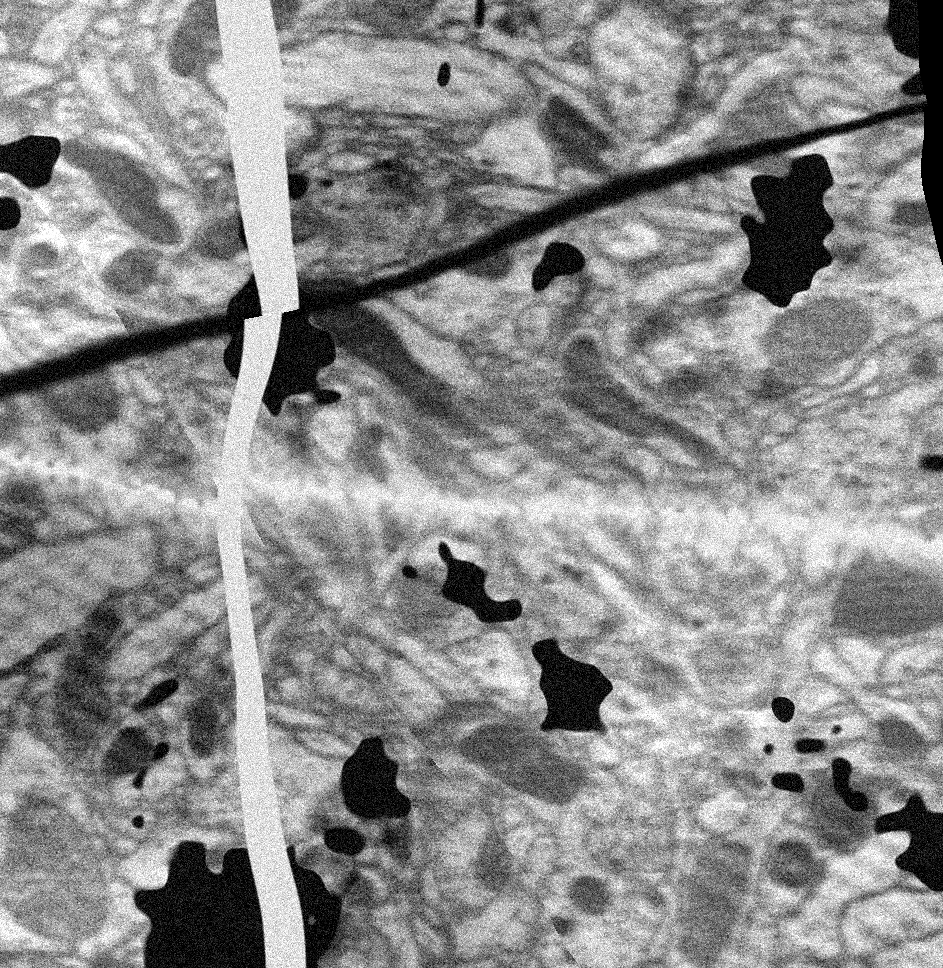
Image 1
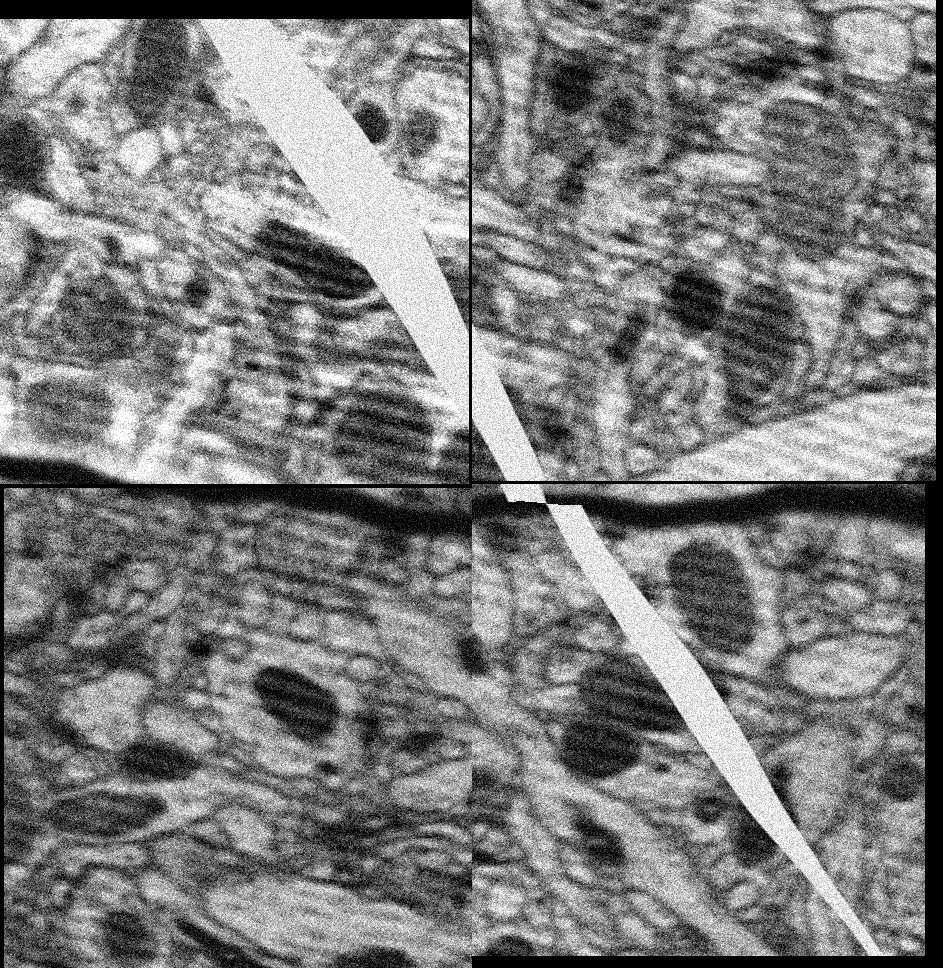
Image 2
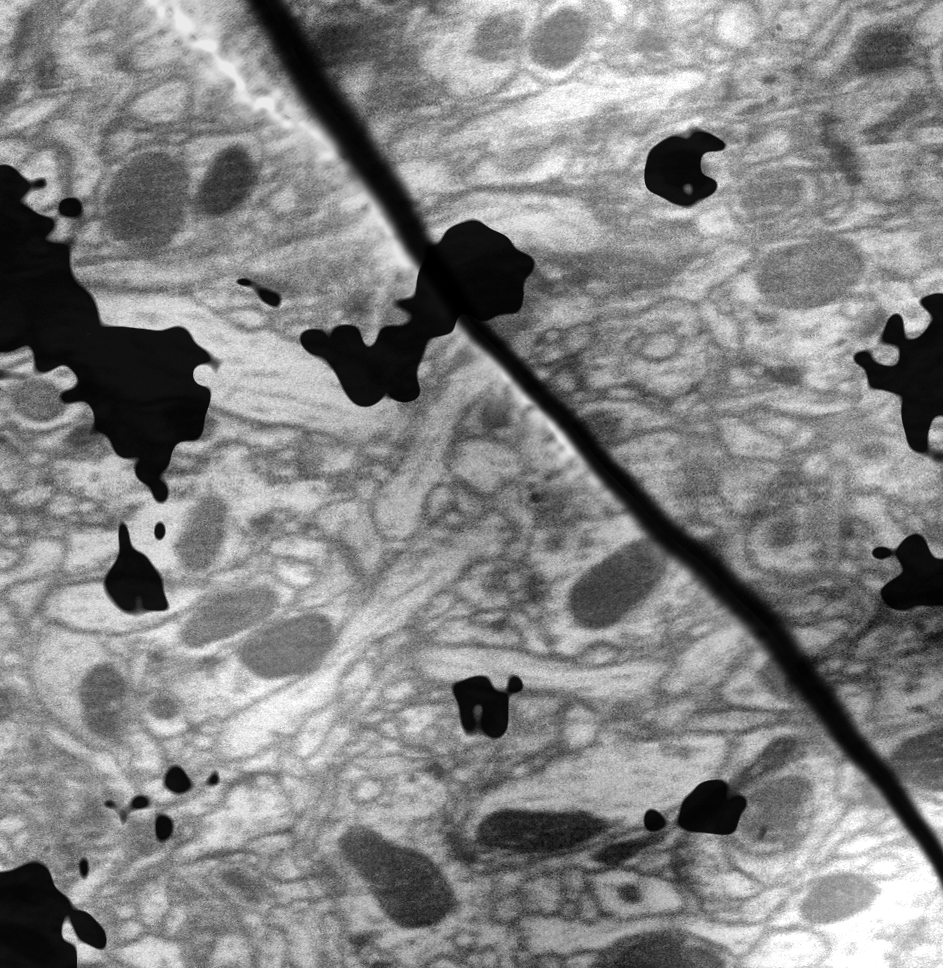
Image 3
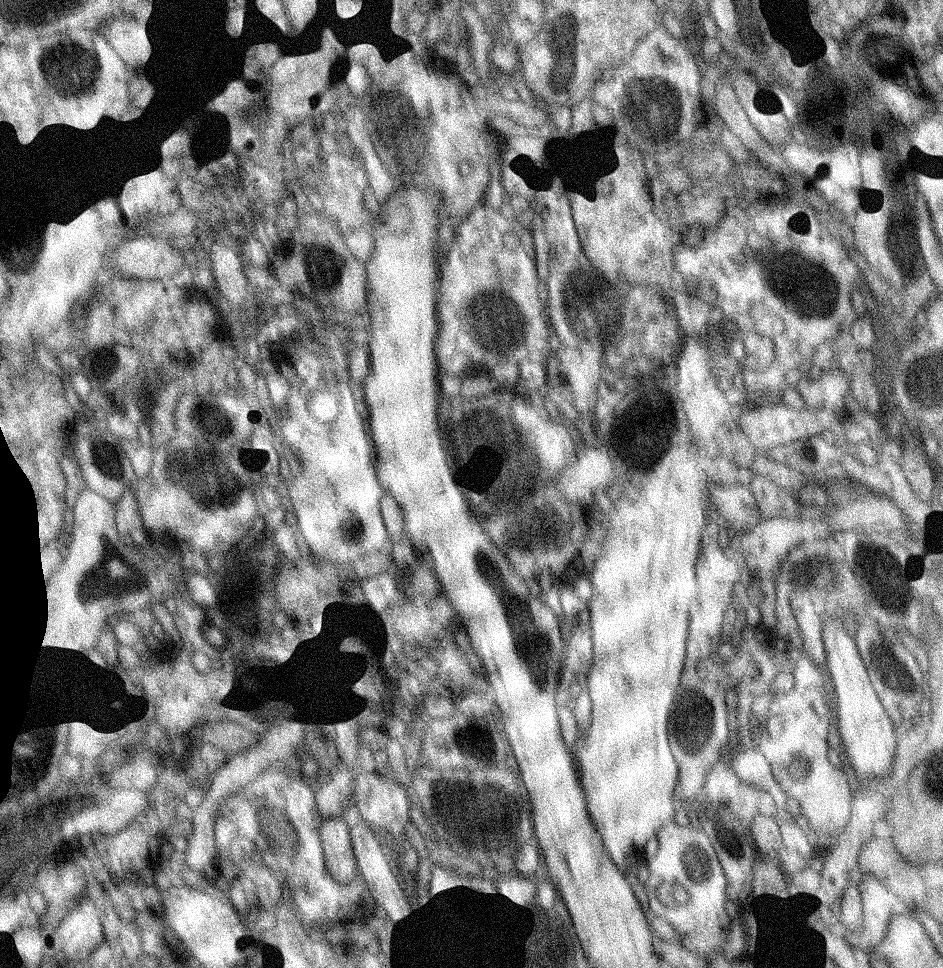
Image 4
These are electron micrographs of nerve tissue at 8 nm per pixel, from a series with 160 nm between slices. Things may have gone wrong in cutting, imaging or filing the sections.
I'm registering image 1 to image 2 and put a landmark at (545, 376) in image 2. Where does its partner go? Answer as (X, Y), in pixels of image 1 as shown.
(318, 641)

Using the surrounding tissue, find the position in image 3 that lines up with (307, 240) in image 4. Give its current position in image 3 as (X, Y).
(727, 160)

